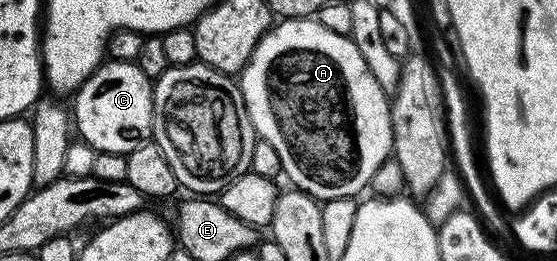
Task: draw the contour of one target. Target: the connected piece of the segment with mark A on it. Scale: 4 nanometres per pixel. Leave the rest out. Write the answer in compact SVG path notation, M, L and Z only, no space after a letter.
M284 19L273 24L271 30L265 33L263 39L256 45L254 55L248 60L244 72L239 74L238 84L240 93L244 96L244 105L248 108L248 117L252 121L253 127L256 128L257 138L270 143L270 147L274 147L274 151L278 151L278 159L282 159L283 176L285 178L288 176L292 180L291 184L301 193L309 193L321 203L343 197L355 198L356 193L365 192L374 171L378 171L378 167L382 167L382 163L389 160L390 154L393 152L392 111L389 94L384 92L384 89L374 79L374 75L366 67L366 59L362 59L351 36L336 34L321 25L319 20Z

